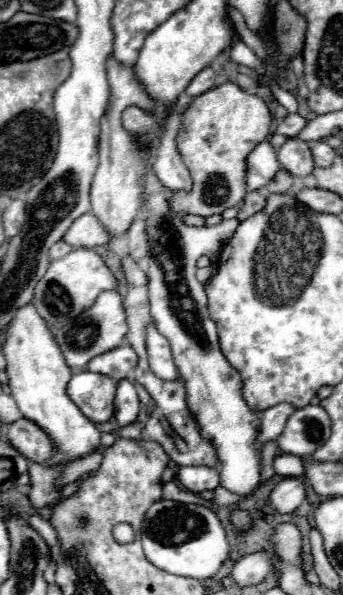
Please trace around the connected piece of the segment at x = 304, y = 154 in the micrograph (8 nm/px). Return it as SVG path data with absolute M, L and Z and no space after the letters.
M288 138L278 150L278 162L294 176L308 176L314 170L310 144L300 138Z

